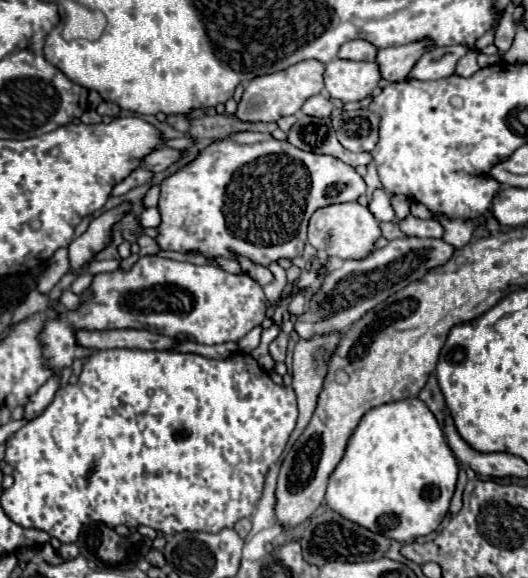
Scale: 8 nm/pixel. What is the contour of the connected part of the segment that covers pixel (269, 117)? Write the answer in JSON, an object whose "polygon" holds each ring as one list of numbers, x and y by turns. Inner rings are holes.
{"polygon":[[303,60,297,62,281,72,257,76,249,80,239,104,235,116,243,122,277,122,283,116,297,114,303,106,303,102,323,90,323,64,317,60]]}

